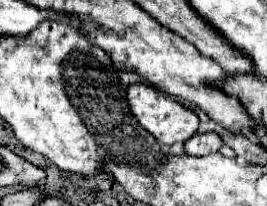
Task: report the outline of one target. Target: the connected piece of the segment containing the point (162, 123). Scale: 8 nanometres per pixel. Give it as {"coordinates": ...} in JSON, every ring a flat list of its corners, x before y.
{"coordinates":[[148,83,130,85,128,87,128,103,130,103,130,111,140,121,140,125,148,133,152,133,160,145,174,145,178,141,182,141,182,143,188,141,196,133,198,123,200,123,198,115,192,109,180,105,178,101,174,101,168,95,162,95,156,87,152,87]]}

